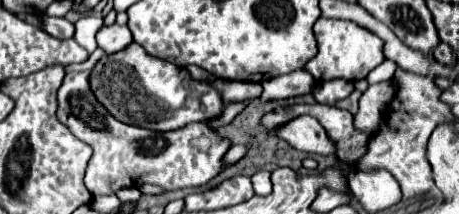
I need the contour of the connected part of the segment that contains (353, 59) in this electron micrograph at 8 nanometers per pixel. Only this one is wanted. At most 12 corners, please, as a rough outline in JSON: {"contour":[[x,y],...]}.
{"contour":[[320,17],[318,83],[366,79],[384,61],[382,39],[352,21]]}

